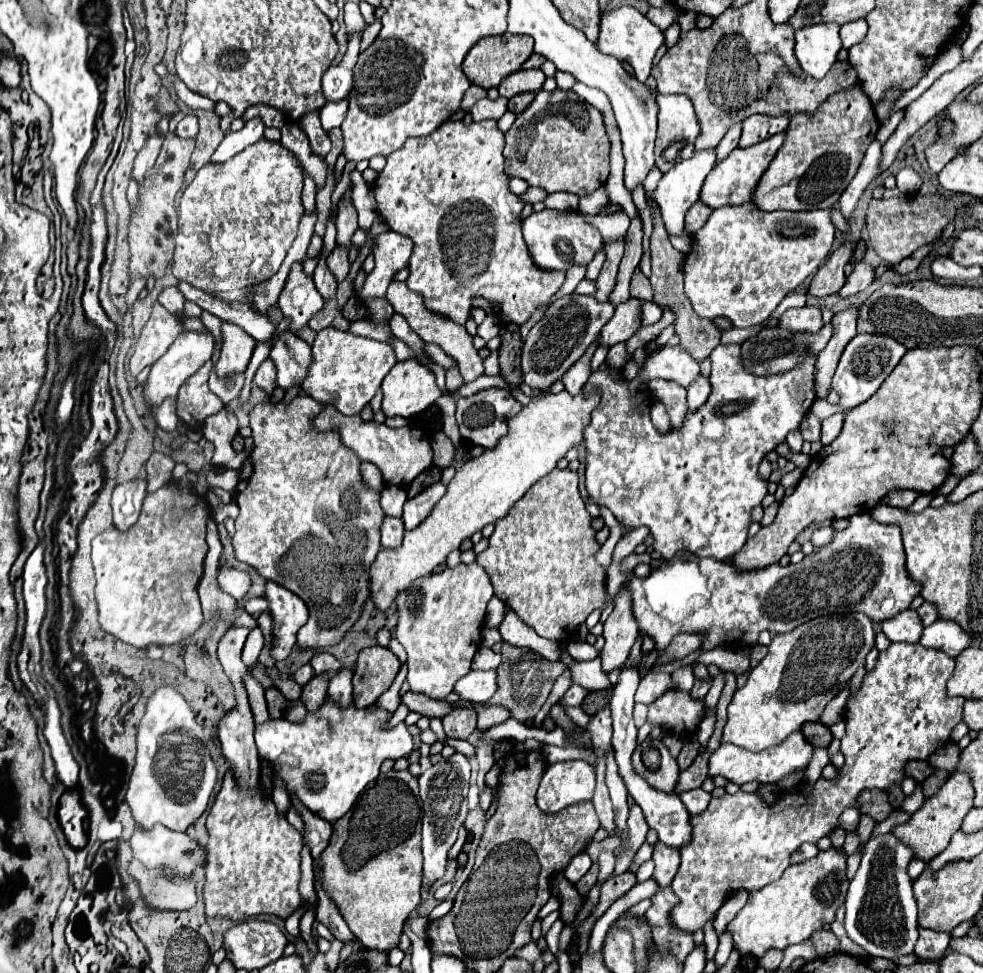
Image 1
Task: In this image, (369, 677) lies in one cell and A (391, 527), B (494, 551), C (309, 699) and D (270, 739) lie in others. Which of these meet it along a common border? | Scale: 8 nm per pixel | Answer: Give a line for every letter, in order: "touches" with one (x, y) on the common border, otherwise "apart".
A: apart
B: apart
C: apart
D: touches (360, 708)

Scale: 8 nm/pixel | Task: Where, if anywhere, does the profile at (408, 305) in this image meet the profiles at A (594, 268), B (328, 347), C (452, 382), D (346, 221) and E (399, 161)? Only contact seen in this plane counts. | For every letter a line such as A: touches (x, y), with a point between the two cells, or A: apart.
A: apart
B: apart
C: touches (459, 373)
D: apart
E: touches (428, 309)

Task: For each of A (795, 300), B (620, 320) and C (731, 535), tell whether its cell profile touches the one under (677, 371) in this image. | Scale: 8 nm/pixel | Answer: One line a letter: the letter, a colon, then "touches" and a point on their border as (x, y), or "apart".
A: apart
B: apart
C: touches (631, 391)

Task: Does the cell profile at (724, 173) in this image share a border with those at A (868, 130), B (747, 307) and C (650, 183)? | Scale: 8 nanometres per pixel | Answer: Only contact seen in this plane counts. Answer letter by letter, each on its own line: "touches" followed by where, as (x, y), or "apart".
A: touches (767, 166)
B: touches (732, 204)
C: apart

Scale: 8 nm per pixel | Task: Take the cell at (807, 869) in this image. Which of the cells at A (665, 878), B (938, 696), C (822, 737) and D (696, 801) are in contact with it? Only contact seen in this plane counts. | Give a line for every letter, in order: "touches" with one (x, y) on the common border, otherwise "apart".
A: apart
B: touches (771, 881)
C: apart
D: apart

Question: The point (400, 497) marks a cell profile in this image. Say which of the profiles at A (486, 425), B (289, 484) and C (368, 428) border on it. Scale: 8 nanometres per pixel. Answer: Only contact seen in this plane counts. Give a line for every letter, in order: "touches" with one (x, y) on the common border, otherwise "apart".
A: apart
B: touches (380, 505)
C: touches (396, 485)

